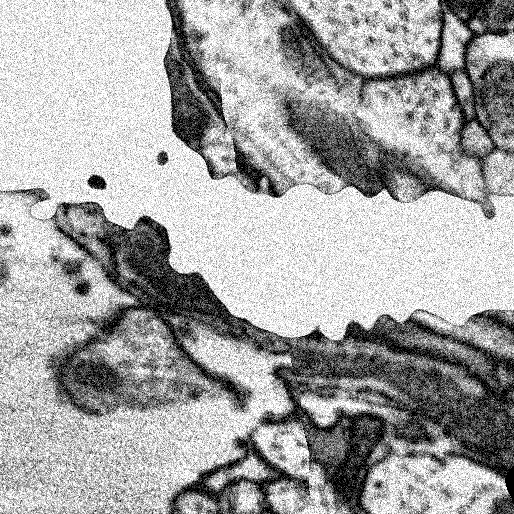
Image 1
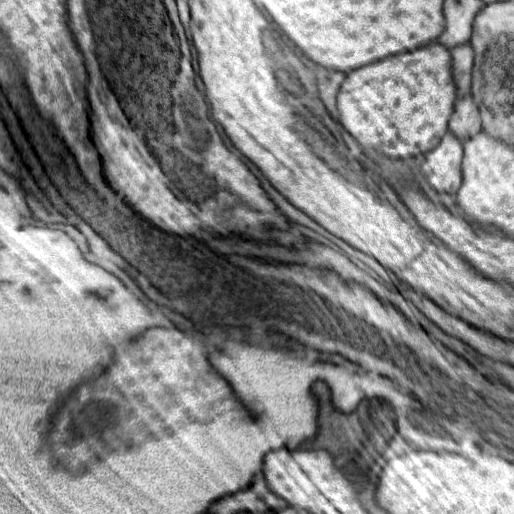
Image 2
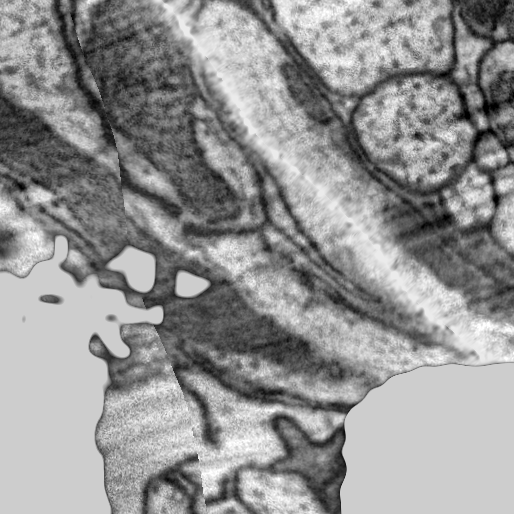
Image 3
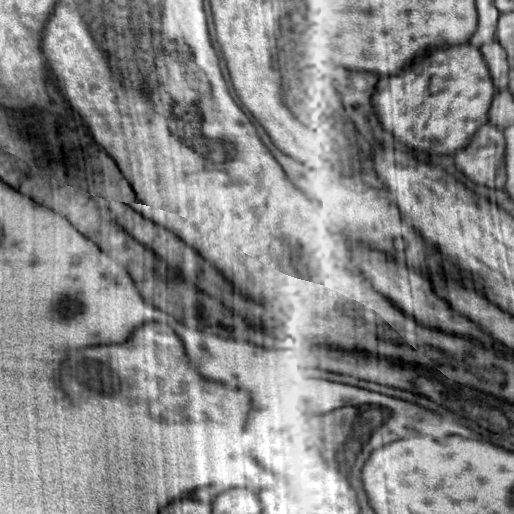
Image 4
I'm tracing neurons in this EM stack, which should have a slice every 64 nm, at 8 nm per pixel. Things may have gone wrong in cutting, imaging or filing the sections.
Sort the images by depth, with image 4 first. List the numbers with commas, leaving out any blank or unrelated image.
4, 1, 2, 3

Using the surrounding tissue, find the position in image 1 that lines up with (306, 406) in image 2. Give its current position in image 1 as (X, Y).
(273, 388)

